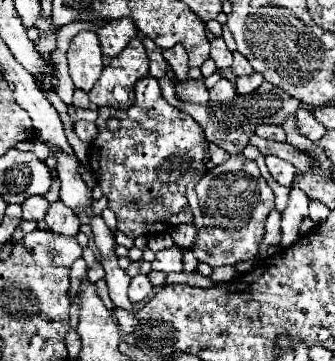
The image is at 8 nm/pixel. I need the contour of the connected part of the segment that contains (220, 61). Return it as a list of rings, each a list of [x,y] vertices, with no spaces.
[[[214,38],[210,48],[210,58],[216,62],[218,68],[230,68],[232,66],[232,52],[228,50],[224,38]]]

